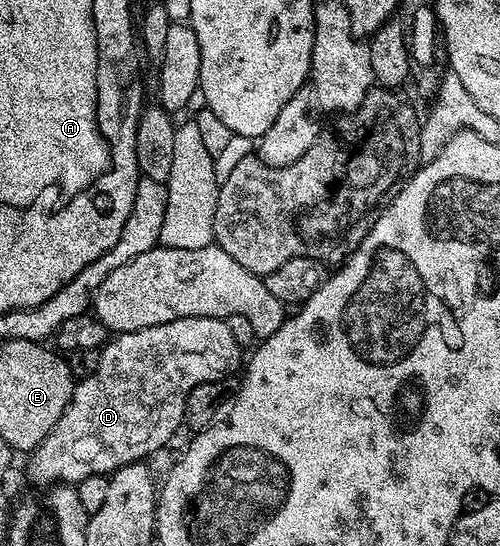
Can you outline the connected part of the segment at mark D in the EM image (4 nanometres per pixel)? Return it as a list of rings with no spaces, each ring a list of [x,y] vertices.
[[[184,317],[177,319],[171,323],[164,325],[156,325],[148,329],[140,329],[139,331],[123,331],[115,334],[113,338],[101,348],[98,356],[98,364],[96,365],[96,373],[92,373],[88,377],[77,380],[72,393],[72,401],[64,409],[64,413],[60,417],[60,421],[56,421],[56,425],[48,433],[48,437],[44,437],[44,441],[39,447],[34,448],[29,456],[30,464],[26,467],[26,475],[34,483],[39,483],[39,488],[46,489],[51,485],[77,485],[80,481],[84,481],[84,477],[92,477],[93,475],[109,476],[118,468],[128,465],[129,463],[137,463],[139,461],[149,460],[149,455],[153,451],[158,451],[174,434],[178,431],[178,426],[183,426],[186,418],[186,398],[188,393],[192,393],[192,389],[201,383],[217,383],[225,380],[225,375],[230,375],[234,370],[239,370],[240,364],[244,359],[243,348],[238,346],[236,337],[232,337],[232,331],[228,329],[226,320],[213,319],[212,317]]]

